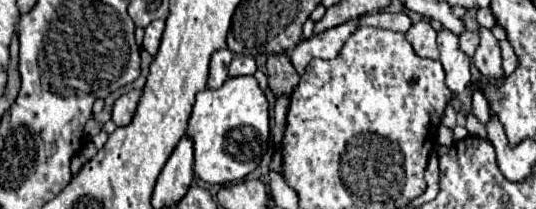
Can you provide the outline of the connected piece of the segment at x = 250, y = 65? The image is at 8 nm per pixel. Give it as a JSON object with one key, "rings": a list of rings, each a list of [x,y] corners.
{"rings":[[[237,54],[229,66],[229,76],[247,76],[247,74],[255,74],[257,64],[251,56],[245,54]]]}

